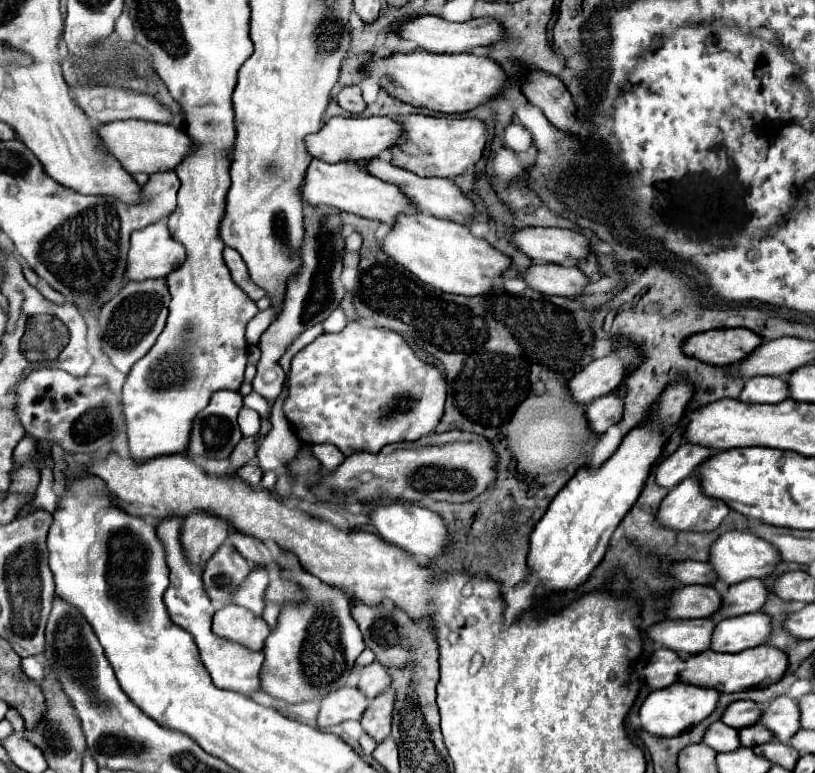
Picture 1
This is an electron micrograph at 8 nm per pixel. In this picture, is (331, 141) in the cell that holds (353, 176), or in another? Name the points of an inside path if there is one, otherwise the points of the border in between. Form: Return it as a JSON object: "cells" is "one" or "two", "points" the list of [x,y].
{"cells":"two","points":[[312,158],[321,159],[321,161],[332,164],[346,161],[354,162]]}

